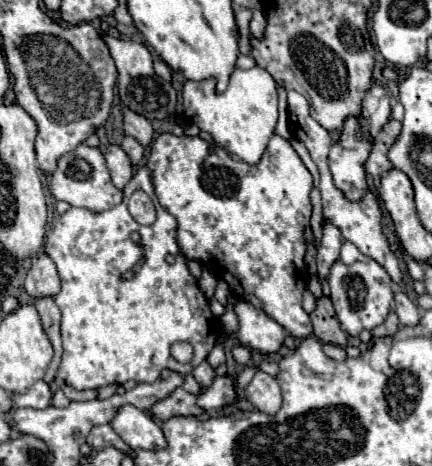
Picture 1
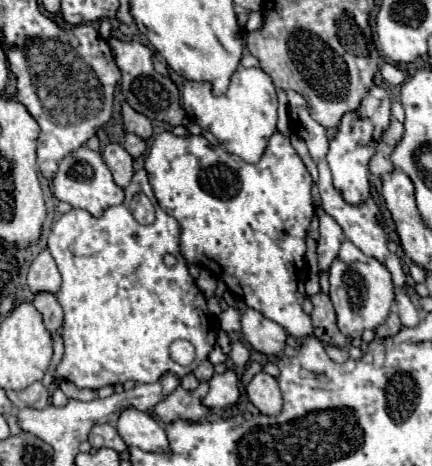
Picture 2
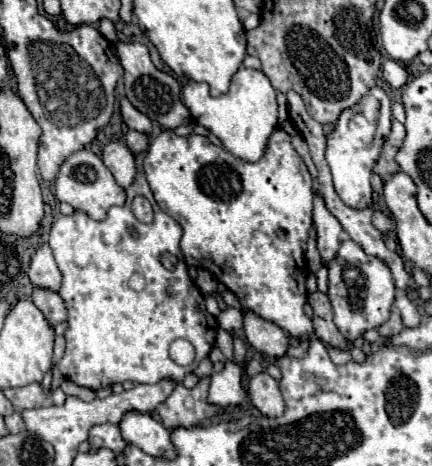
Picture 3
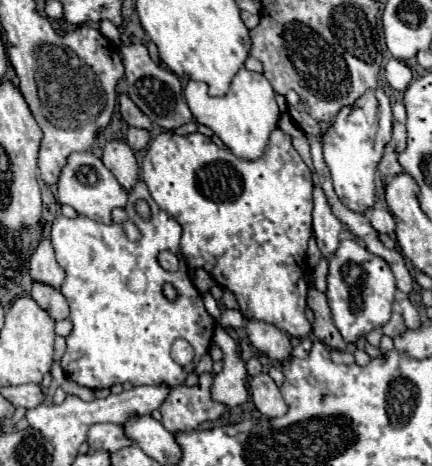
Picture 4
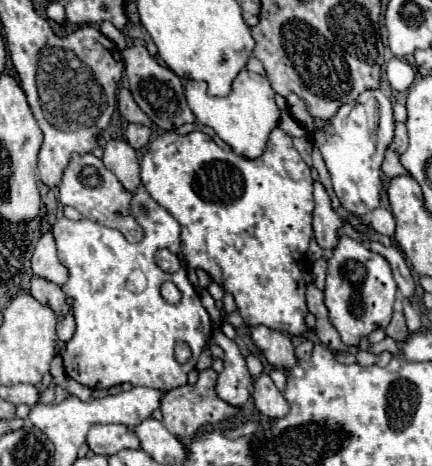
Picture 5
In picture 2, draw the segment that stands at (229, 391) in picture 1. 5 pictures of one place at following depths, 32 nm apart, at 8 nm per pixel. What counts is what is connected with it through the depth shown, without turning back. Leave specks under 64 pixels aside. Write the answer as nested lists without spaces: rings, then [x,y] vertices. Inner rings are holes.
[[[226,370],[224,374],[214,374],[210,380],[210,390],[208,396],[202,398],[202,404],[206,408],[218,410],[236,404],[240,398],[240,388],[238,388],[238,374],[234,370]]]

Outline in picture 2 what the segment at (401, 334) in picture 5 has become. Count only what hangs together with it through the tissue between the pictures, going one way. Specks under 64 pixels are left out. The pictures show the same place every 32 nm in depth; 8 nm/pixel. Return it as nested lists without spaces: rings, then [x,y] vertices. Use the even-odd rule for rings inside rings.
[[[392,312],[392,314],[388,316],[388,320],[386,320],[382,326],[378,326],[374,332],[376,332],[378,338],[390,338],[390,336],[394,336],[400,328],[402,328],[400,318],[398,318],[396,312]]]

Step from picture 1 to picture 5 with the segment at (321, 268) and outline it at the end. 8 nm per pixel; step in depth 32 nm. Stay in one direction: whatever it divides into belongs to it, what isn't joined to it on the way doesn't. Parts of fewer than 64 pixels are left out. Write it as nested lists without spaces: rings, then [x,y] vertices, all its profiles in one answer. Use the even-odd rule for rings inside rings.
[[[314,182],[314,234],[322,250],[334,250],[338,244],[338,230],[344,226],[342,218],[334,212],[330,196],[320,182]]]

